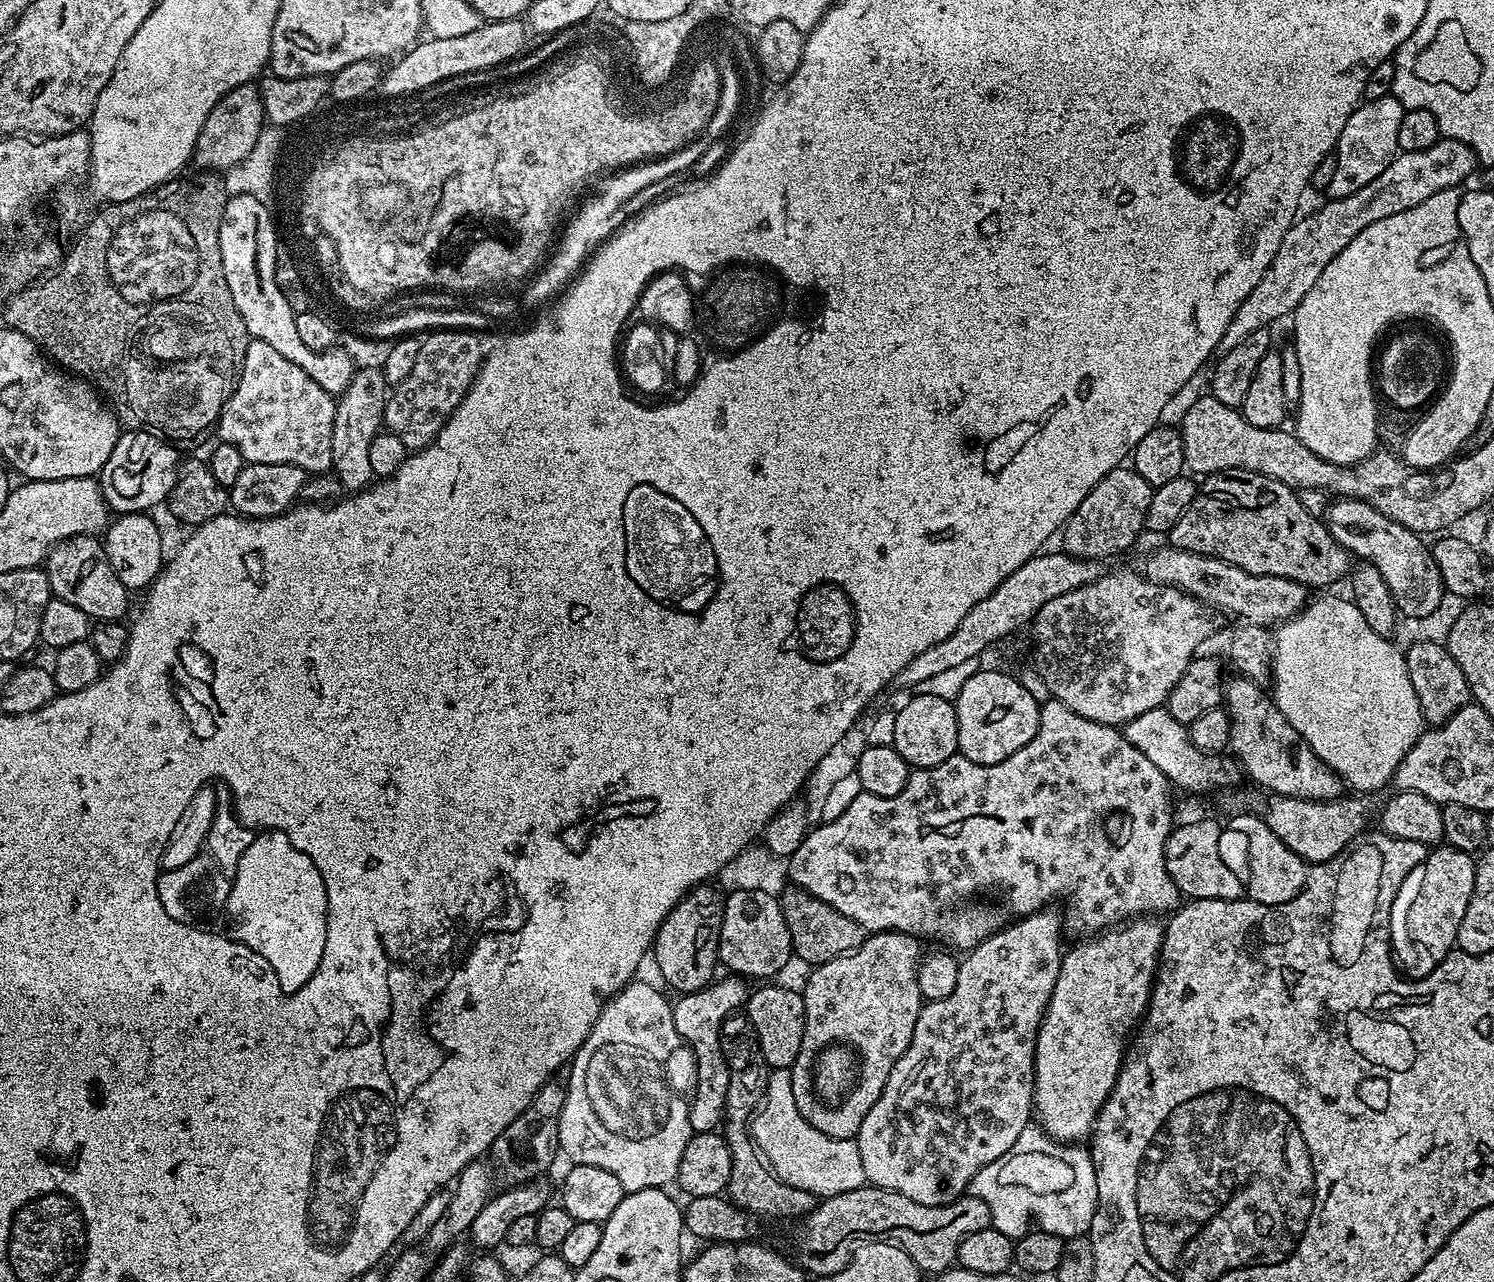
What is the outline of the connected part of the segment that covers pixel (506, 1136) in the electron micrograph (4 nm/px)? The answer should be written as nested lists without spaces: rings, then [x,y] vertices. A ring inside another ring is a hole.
[[[553,1078],[544,1084],[534,1094],[530,1106],[502,1130],[502,1134],[496,1139],[494,1153],[500,1163],[500,1176],[508,1186],[527,1184],[537,1179],[548,1168],[552,1155],[558,1152],[558,1126],[562,1118],[562,1106],[566,1106],[566,1087],[559,1084],[559,1079]]]

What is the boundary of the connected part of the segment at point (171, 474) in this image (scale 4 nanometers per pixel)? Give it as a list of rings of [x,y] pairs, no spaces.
[[[124,430],[116,439],[110,458],[100,467],[98,483],[104,500],[113,513],[148,512],[155,504],[163,505],[176,485],[176,452],[171,443],[163,444],[159,435],[148,430]]]

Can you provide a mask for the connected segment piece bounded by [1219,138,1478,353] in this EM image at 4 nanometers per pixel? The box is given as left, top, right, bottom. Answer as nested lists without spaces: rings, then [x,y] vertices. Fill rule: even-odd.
[[[1441,138],[1430,150],[1414,150],[1413,152],[1400,152],[1370,182],[1367,186],[1362,186],[1358,194],[1350,194],[1341,200],[1329,199],[1328,204],[1321,206],[1317,212],[1312,212],[1309,216],[1301,215],[1296,223],[1286,230],[1286,238],[1282,238],[1282,246],[1278,254],[1266,266],[1262,278],[1258,278],[1258,286],[1250,290],[1250,294],[1238,306],[1238,314],[1226,326],[1226,334],[1222,334],[1219,351],[1221,353],[1234,350],[1246,334],[1254,334],[1254,330],[1262,330],[1272,326],[1275,320],[1291,317],[1292,313],[1310,294],[1310,289],[1314,287],[1314,282],[1318,282],[1318,277],[1322,275],[1322,270],[1330,266],[1332,259],[1366,226],[1378,222],[1381,218],[1390,218],[1393,214],[1402,214],[1402,210],[1410,210],[1410,206],[1418,206],[1418,202],[1426,202],[1430,194],[1439,192],[1450,192],[1459,189],[1460,183],[1478,168],[1478,157],[1476,151],[1470,146],[1466,146],[1457,140],[1445,140]]]

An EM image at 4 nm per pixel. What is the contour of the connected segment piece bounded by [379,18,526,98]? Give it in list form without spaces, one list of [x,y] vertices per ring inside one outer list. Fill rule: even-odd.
[[[523,19],[493,20],[481,23],[478,30],[462,34],[459,38],[424,38],[412,45],[395,61],[392,69],[383,73],[379,91],[385,97],[414,96],[425,88],[432,88],[444,80],[474,72],[495,70],[507,60],[515,61],[521,55],[526,24]],[[518,55],[516,58],[515,56]]]

